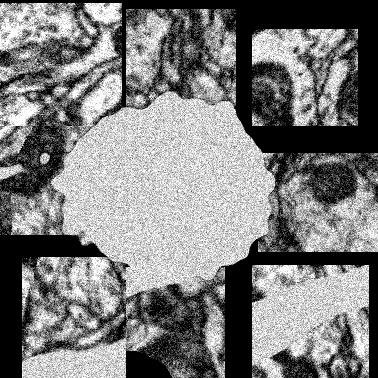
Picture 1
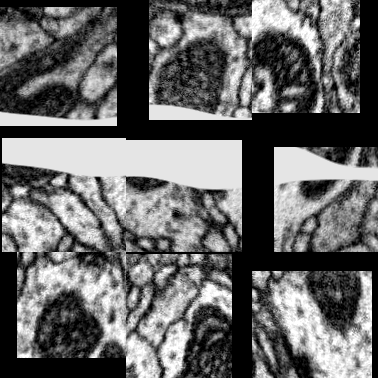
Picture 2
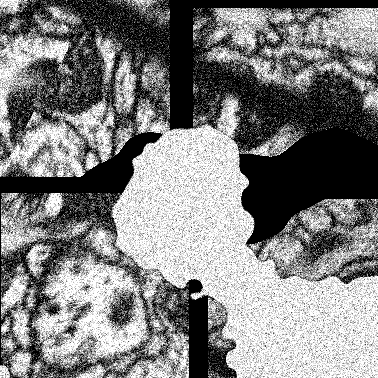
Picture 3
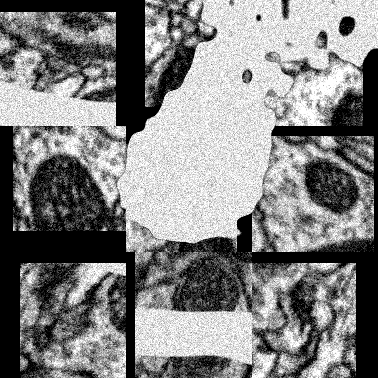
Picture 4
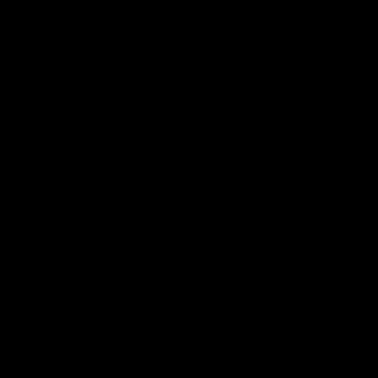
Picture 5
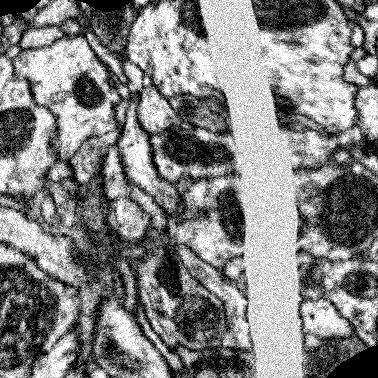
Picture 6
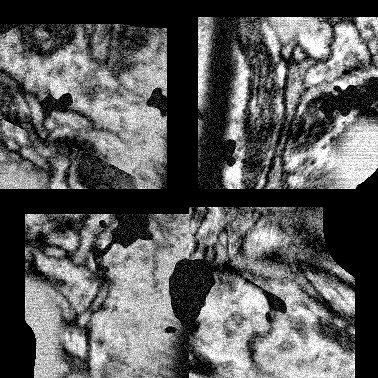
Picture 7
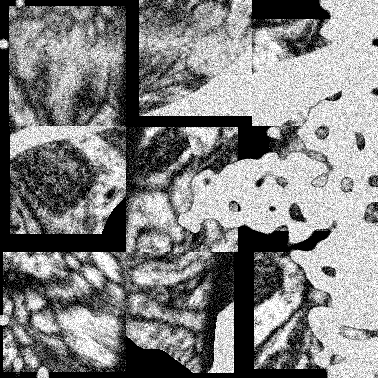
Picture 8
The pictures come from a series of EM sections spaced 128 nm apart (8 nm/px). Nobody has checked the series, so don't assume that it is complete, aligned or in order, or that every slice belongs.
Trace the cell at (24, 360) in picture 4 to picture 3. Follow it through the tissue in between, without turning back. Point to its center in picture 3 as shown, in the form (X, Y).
(277, 15)

